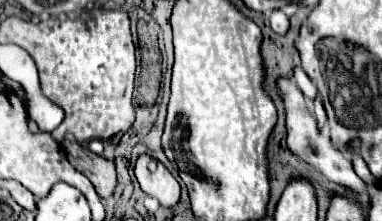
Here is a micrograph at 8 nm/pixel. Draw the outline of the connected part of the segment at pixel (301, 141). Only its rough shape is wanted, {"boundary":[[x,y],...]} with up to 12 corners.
{"boundary":[[278,80],[288,148],[360,196],[366,184],[316,126],[294,82]]}

